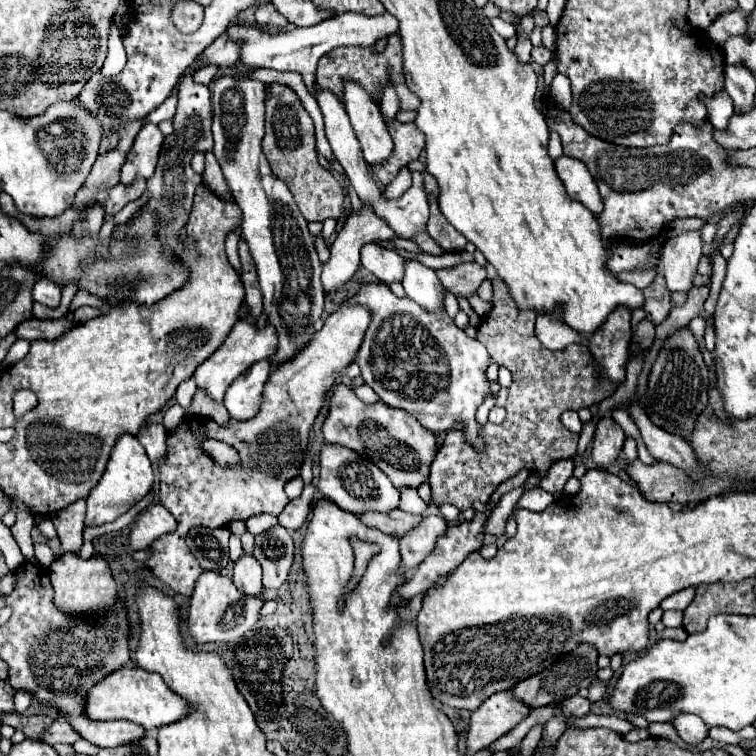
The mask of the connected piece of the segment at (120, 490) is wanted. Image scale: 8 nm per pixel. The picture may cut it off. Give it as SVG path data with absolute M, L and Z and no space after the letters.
M122 434L120 440L116 442L106 472L100 478L98 486L94 486L94 490L90 490L88 496L88 512L86 512L86 526L94 526L94 524L106 524L116 520L118 516L122 516L126 510L130 510L136 502L140 502L152 488L154 484L154 474L152 474L152 464L146 456L144 446L138 442L136 436L132 434Z

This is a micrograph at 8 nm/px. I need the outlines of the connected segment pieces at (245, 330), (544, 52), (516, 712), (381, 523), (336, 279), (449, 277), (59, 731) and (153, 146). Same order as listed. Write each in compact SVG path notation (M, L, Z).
M238 322L232 332L228 334L226 342L208 358L204 360L196 372L194 372L194 380L198 384L198 388L208 396L212 398L214 402L222 404L224 402L224 394L228 390L228 386L246 370L250 368L254 362L258 360L264 360L264 358L270 358L276 350L276 330L272 326L266 324L264 330L258 330L254 324L246 324L246 322Z
M536 46L536 48L532 48L531 58L534 62L544 66L550 62L552 50L548 50L548 48L544 48L544 46Z
M510 690L490 696L478 710L472 712L468 730L470 754L490 746L494 740L510 732L518 722L528 716L530 708L518 702Z
M394 510L390 514L362 514L360 520L366 524L366 526L372 526L372 528L378 528L382 530L384 534L388 536L394 536L394 538L404 538L414 526L418 526L418 522L422 522L422 516L412 516L412 514L406 514L402 510Z
M362 206L362 212L360 214L352 214L344 228L338 232L338 236L334 238L332 246L330 246L330 260L322 264L322 286L324 286L324 292L330 294L330 292L338 292L358 270L360 266L360 248L368 242L374 242L374 240L390 240L394 238L392 230L386 226L386 222L382 222L380 218L374 216L374 212L368 208L368 206Z
M466 262L452 268L440 268L436 270L436 274L448 292L462 298L470 298L472 294L476 294L476 290L486 278L486 270L476 262Z
M54 720L52 722L52 726L46 730L46 734L44 734L44 742L46 744L58 744L58 742L62 742L62 744L74 744L76 740L80 740L80 734L68 724L68 720Z
M146 122L142 126L142 130L138 132L138 136L128 152L128 158L122 166L122 176L120 176L122 184L130 184L136 176L142 176L148 180L154 174L162 140L164 140L164 136L160 134L156 124Z

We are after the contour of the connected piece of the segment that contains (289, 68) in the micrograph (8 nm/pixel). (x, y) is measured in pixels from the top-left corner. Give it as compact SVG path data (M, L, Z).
M388 12L382 16L364 16L364 14L338 14L310 28L294 28L292 32L270 34L258 28L246 28L238 24L230 24L228 36L240 46L240 60L252 68L272 68L282 72L298 72L304 78L308 92L314 96L318 92L314 74L318 60L338 46L372 46L378 38L390 36L398 30L398 20Z

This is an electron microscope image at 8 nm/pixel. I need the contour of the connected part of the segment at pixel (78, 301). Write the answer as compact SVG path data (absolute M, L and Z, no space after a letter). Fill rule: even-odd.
M78 290L76 292L76 296L72 298L72 304L70 304L70 308L72 310L76 310L76 308L80 308L80 306L94 306L94 308L102 308L106 304L106 300L102 300L102 298L98 298L98 296L92 296L90 292L86 292L86 290Z

